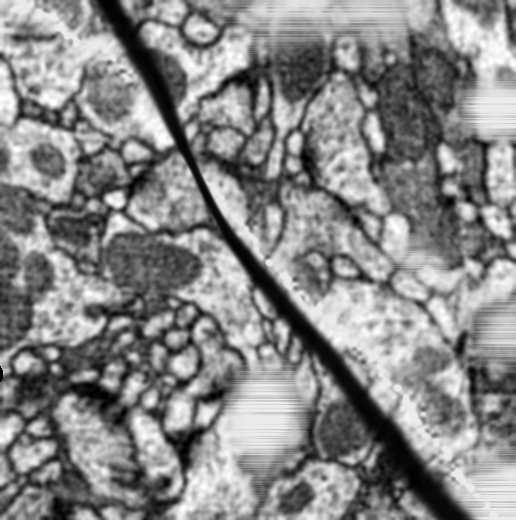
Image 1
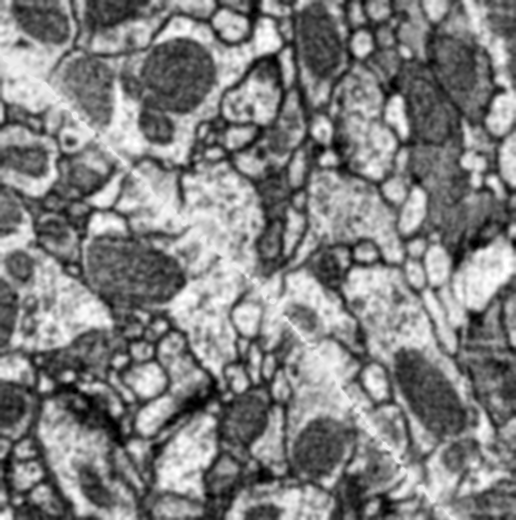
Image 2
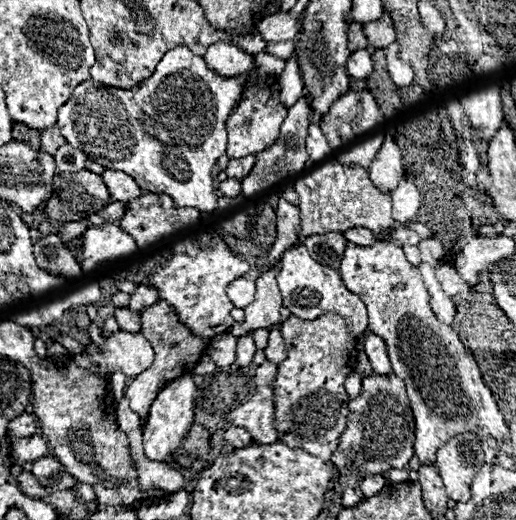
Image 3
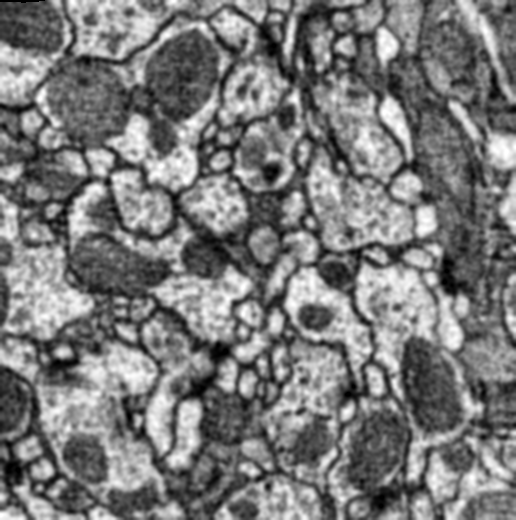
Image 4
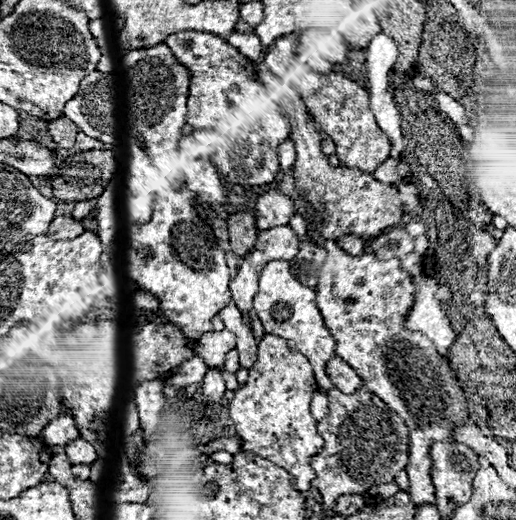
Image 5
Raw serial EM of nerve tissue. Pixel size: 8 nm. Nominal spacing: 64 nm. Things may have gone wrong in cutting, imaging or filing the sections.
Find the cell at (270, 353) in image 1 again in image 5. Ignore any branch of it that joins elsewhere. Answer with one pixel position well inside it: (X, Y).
(191, 372)

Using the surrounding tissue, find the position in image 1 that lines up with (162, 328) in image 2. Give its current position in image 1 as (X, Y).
(191, 310)

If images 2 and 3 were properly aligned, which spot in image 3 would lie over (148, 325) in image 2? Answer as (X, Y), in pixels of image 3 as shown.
(136, 299)

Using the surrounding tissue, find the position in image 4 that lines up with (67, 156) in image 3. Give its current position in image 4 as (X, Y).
(51, 136)

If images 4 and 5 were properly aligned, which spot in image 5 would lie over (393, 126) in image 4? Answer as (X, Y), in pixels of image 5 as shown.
(386, 121)

